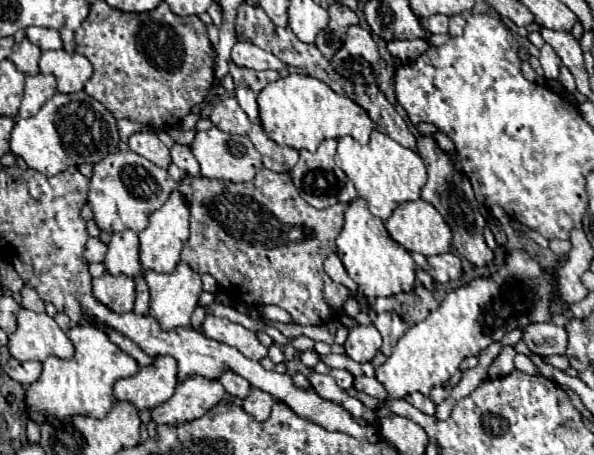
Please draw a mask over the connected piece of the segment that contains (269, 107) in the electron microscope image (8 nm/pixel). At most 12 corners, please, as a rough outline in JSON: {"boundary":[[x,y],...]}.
{"boundary":[[290,73],[258,95],[278,145],[316,151],[350,135],[368,143],[370,115],[320,79]]}

